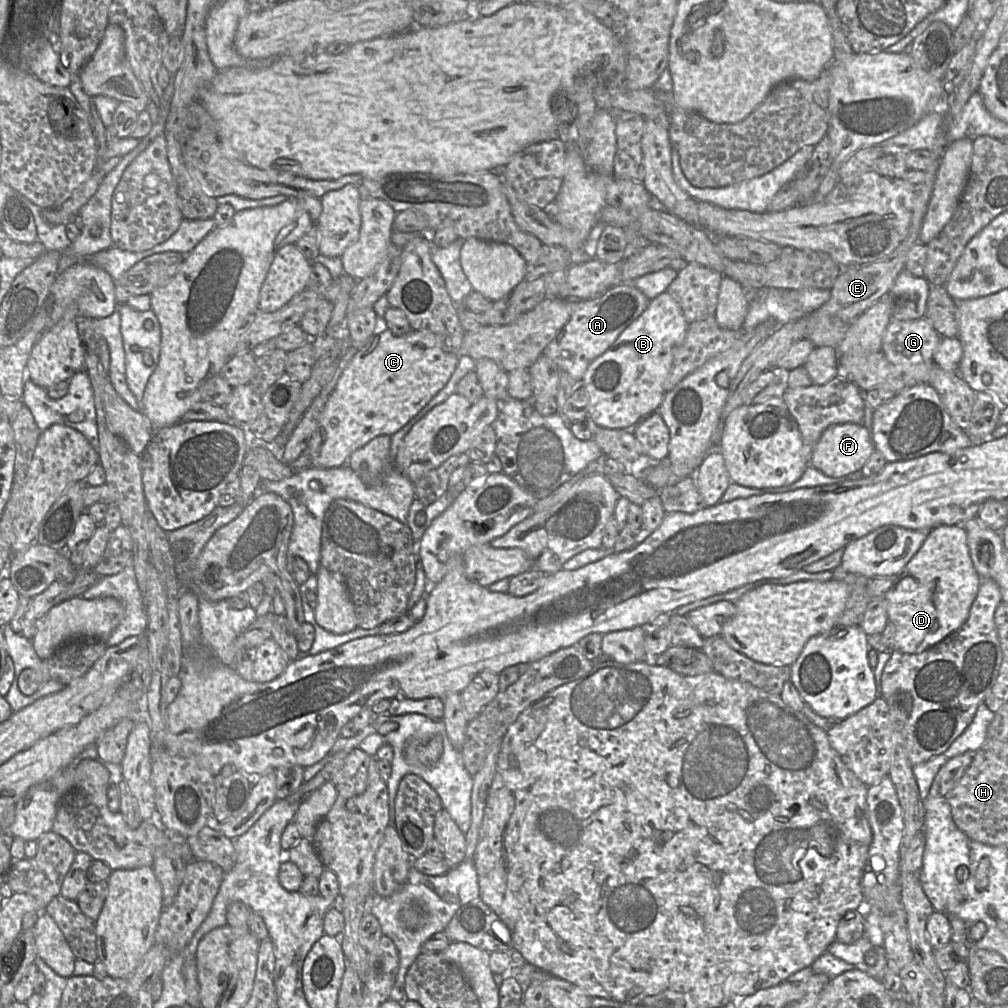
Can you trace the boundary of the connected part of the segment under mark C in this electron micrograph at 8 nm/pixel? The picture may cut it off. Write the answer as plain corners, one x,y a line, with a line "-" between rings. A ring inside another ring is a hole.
388,328
374,334
368,339
361,348
358,349
357,353
352,357
350,362
343,370
337,385
333,392
329,395
325,406
322,410
317,426
312,433
312,436
308,443
308,454
311,460
311,466
316,468
336,468
347,464
347,461
351,454
357,449
366,445
373,438
380,435
392,436
406,426
413,418
415,418
420,411
431,401
431,399
445,387
455,371
458,364
459,355
446,352
441,347
441,341
437,336
428,330
412,330
404,336
395,336

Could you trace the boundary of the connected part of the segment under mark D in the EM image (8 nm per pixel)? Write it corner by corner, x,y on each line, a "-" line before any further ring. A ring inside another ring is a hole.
940,525
932,528
924,543
907,563
885,593
889,622
895,626
895,651
919,654
957,631
968,619
982,578
974,568
967,534
962,525

